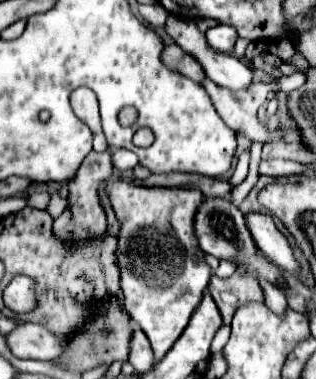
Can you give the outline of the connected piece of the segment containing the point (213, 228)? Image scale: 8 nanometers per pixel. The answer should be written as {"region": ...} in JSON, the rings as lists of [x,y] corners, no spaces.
{"region":[[[205,198],[203,204],[197,210],[197,216],[195,216],[195,232],[197,232],[199,246],[201,246],[203,252],[217,256],[219,260],[233,262],[237,266],[237,270],[241,270],[243,274],[261,276],[275,286],[283,286],[285,280],[281,278],[279,268],[275,264],[271,264],[267,260],[267,256],[263,256],[263,252],[257,248],[249,228],[245,226],[243,214],[229,200],[225,200],[225,198]]]}

